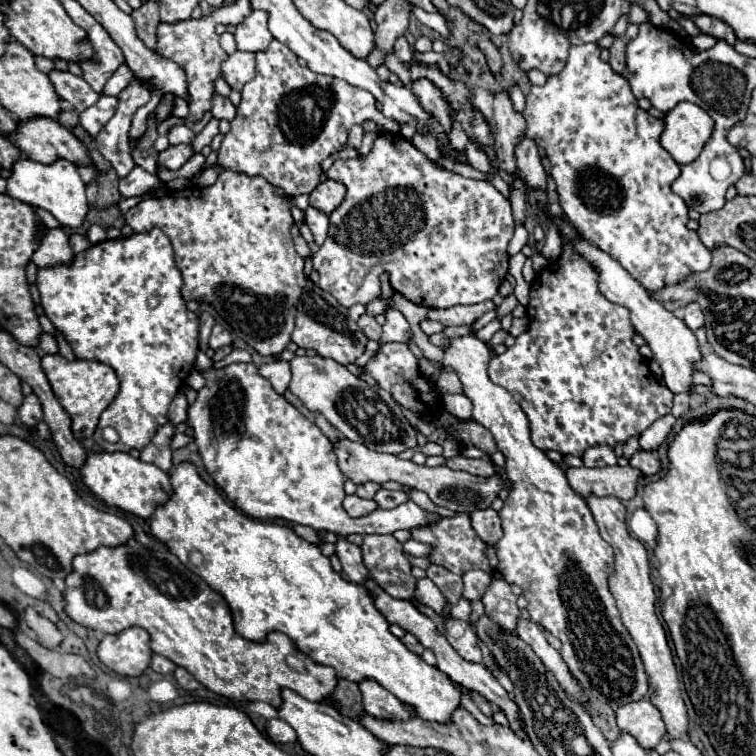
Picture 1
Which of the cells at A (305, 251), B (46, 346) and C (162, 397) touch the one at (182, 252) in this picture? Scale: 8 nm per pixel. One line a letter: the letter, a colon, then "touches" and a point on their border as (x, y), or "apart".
A: touches (294, 245)
B: apart
C: touches (173, 255)

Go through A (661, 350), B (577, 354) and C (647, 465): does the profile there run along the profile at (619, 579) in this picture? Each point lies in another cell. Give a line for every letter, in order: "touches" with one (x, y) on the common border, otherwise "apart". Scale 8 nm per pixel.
A: apart
B: apart
C: apart

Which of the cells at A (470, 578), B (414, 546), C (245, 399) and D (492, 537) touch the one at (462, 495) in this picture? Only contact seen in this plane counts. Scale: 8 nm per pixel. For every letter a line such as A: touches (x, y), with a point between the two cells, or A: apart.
A: apart
B: apart
C: touches (337, 461)
D: touches (480, 508)

